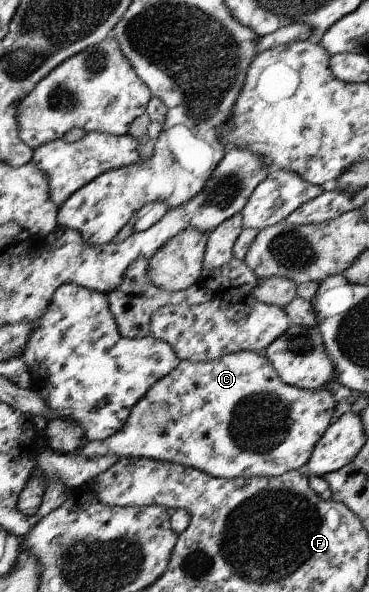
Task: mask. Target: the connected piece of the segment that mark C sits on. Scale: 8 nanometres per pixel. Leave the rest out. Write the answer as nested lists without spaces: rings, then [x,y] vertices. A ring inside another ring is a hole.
[[[239,351],[229,355],[223,355],[219,359],[211,361],[187,361],[182,360],[181,363],[170,374],[167,374],[161,381],[154,383],[149,393],[143,395],[141,401],[134,406],[133,412],[127,418],[126,425],[118,431],[117,434],[111,435],[110,438],[103,441],[89,440],[81,449],[77,449],[76,455],[85,455],[85,457],[94,457],[95,455],[117,455],[127,456],[130,458],[145,458],[167,461],[184,465],[185,467],[193,467],[193,469],[207,472],[211,476],[217,478],[278,478],[280,475],[286,474],[290,471],[301,469],[303,465],[310,461],[311,454],[314,453],[315,446],[318,445],[319,439],[326,434],[333,419],[333,407],[335,401],[331,397],[329,391],[325,389],[303,389],[300,387],[292,386],[278,375],[270,359],[267,359],[265,354],[259,355],[254,351]]]

